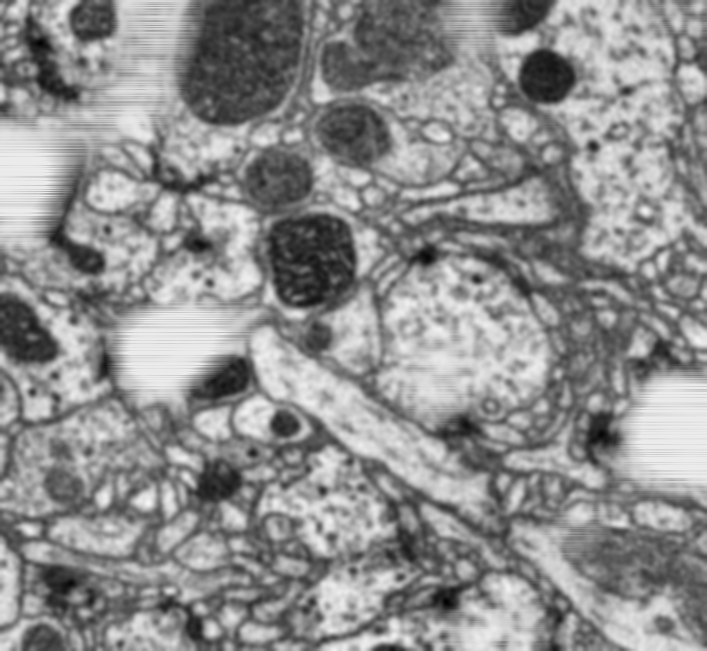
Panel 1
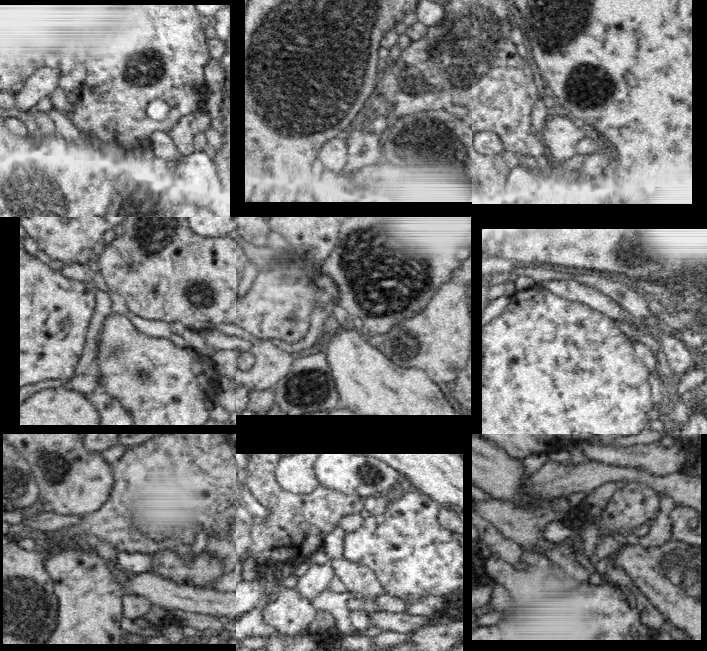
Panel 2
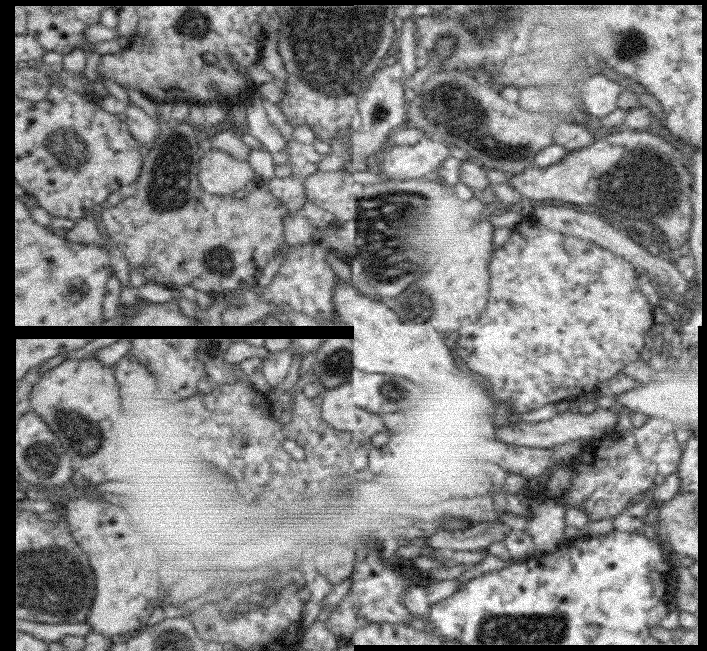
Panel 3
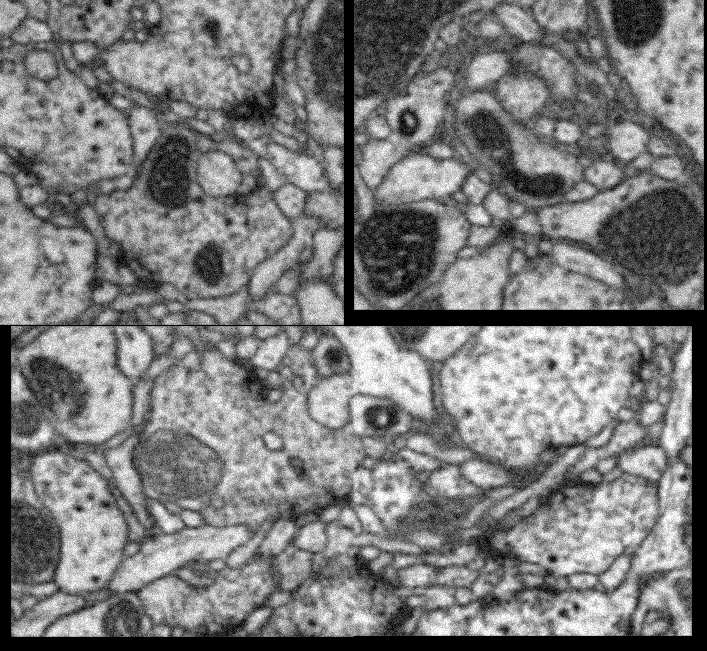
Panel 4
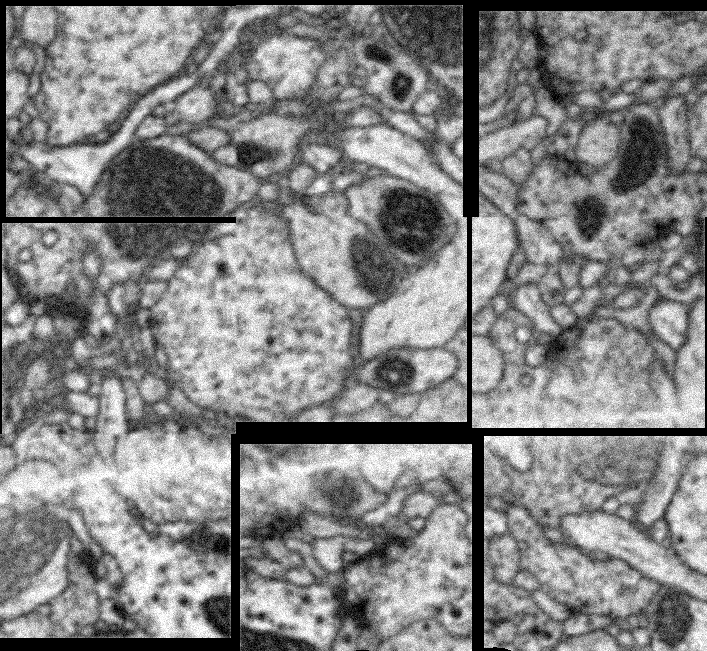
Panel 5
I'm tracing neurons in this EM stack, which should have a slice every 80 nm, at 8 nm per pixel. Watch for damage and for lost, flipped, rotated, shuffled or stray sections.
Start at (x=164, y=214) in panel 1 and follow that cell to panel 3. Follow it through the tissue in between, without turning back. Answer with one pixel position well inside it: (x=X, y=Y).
(x=292, y=192)

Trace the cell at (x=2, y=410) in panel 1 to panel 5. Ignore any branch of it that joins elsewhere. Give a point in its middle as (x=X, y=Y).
(x=668, y=320)

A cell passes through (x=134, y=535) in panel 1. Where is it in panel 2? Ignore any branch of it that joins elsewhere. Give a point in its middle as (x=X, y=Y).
(x=184, y=570)

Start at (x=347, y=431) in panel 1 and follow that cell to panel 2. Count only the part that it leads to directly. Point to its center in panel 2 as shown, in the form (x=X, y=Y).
(x=368, y=383)

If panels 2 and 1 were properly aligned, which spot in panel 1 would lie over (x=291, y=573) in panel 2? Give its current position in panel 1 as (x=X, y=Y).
(x=211, y=521)

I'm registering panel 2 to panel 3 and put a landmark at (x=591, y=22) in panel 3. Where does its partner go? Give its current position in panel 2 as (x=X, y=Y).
(x=553, y=65)

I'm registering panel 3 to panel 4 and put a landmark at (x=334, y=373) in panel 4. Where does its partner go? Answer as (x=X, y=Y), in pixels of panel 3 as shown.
(x=347, y=377)

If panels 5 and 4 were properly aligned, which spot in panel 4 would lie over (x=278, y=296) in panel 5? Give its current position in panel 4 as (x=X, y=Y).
(x=510, y=348)

